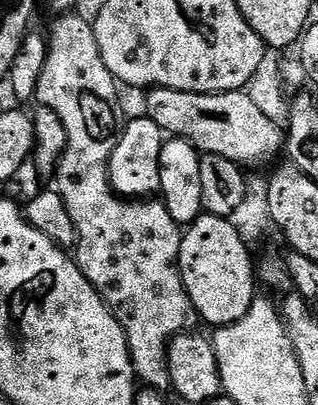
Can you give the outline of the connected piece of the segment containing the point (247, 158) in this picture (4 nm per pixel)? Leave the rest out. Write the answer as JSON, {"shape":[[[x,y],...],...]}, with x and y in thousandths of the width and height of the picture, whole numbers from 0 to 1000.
{"shape":[[[478,217],[456,230],[456,284],[469,286],[491,311],[509,316],[525,338],[588,346],[626,378],[717,390],[730,400],[758,405],[764,417],[811,415],[821,405],[858,407],[877,383],[893,375],[893,323],[877,311],[862,311],[852,294],[836,289],[783,242],[774,222],[745,227],[582,227],[538,217]]]}

